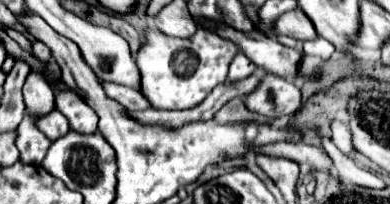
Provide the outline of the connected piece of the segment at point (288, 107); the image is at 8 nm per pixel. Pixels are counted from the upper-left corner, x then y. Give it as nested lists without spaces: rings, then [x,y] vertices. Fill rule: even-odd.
[[[269,74],[263,78],[259,88],[245,98],[245,104],[251,112],[265,118],[289,116],[301,106],[301,90],[293,82]]]

